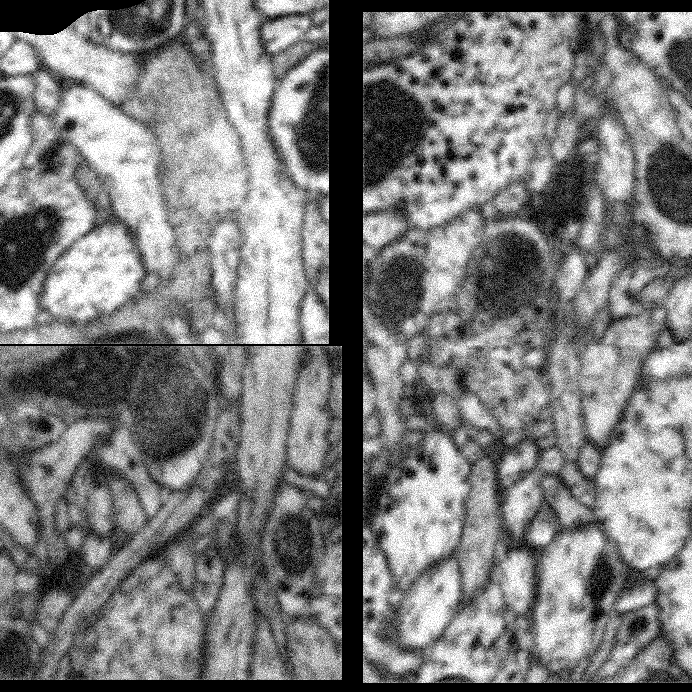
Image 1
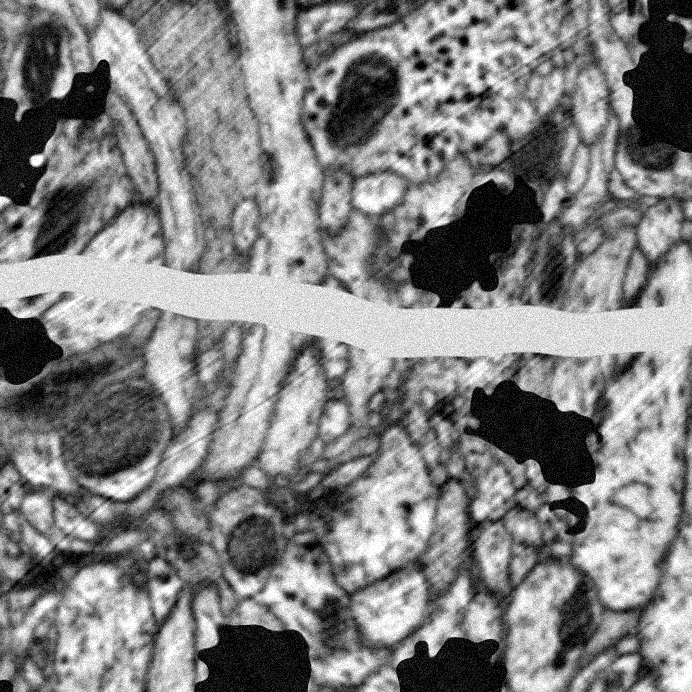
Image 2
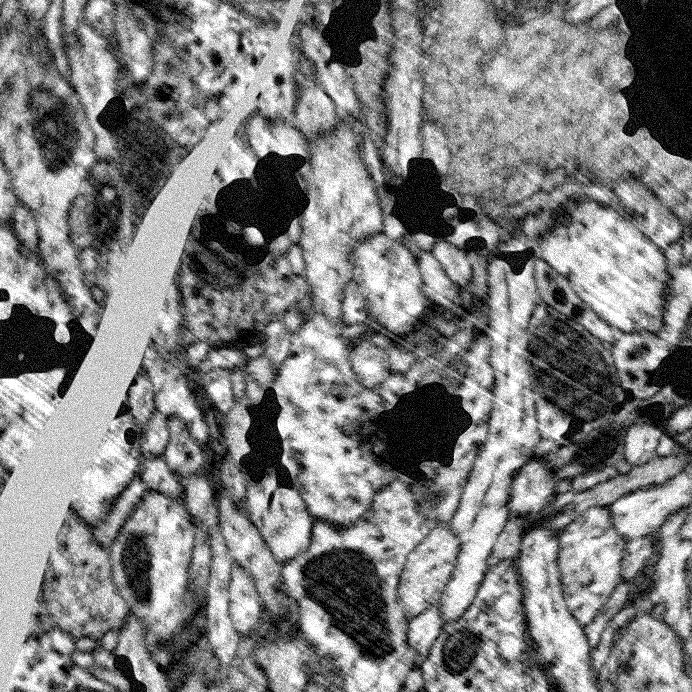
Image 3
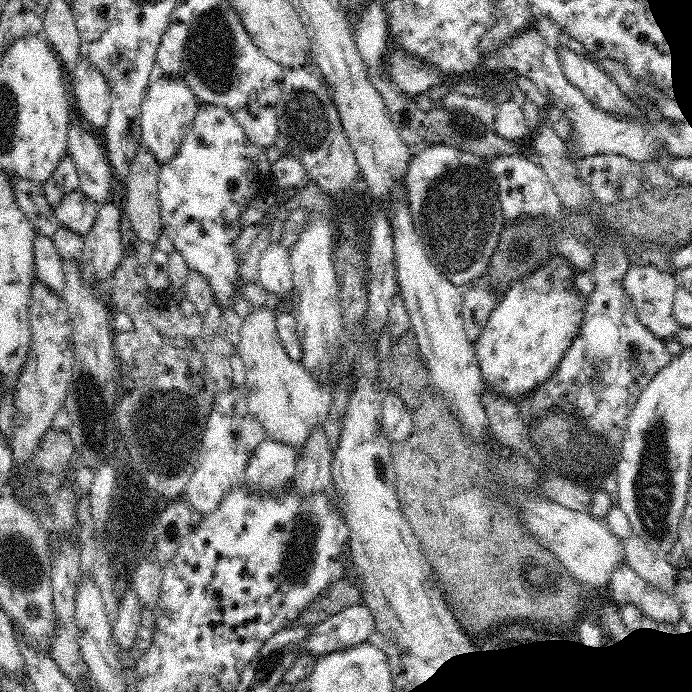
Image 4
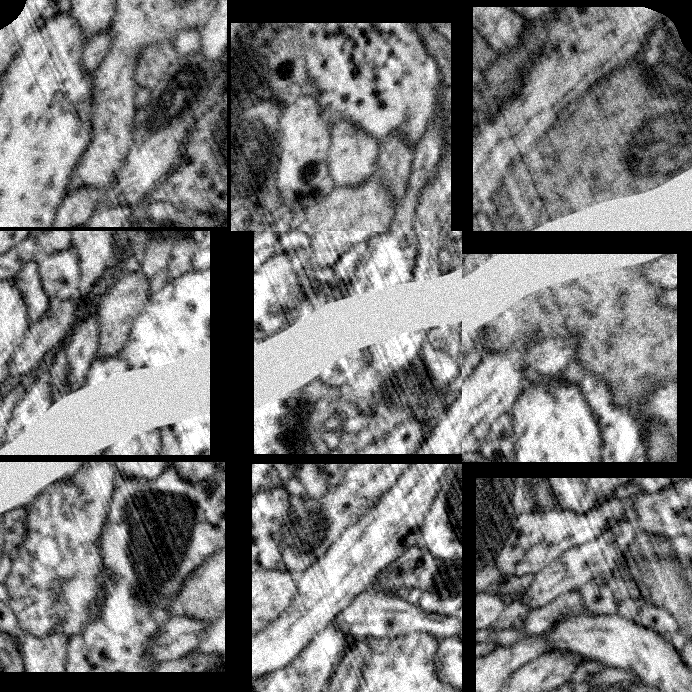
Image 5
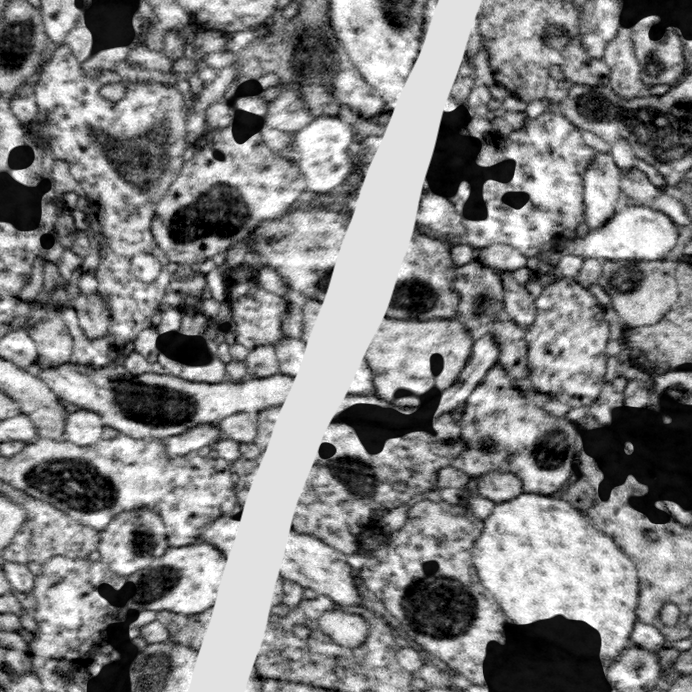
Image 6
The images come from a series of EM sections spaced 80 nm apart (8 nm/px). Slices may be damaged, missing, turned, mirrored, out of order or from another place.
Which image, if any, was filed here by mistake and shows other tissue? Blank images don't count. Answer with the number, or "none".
6

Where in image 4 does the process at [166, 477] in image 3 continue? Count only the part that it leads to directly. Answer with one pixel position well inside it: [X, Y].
[66, 179]

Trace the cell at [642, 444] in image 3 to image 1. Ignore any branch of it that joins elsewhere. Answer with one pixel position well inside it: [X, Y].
[98, 511]

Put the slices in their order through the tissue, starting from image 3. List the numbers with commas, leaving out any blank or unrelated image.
3, 5, 4, 2, 1

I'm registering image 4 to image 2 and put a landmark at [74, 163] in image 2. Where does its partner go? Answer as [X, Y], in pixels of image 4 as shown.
[596, 431]

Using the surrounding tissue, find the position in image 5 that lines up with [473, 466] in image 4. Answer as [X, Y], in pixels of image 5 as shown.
[554, 290]

